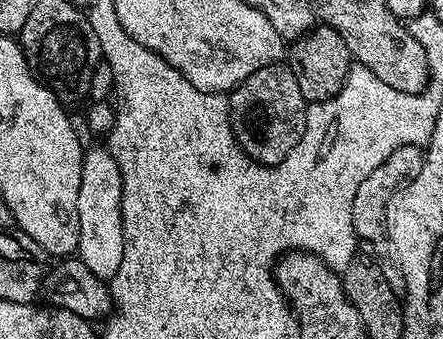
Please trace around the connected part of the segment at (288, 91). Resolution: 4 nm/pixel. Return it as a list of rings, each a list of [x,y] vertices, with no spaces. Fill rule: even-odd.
[[[274,62],[255,70],[255,74],[228,93],[228,98],[229,121],[237,144],[256,164],[283,162],[295,150],[299,138],[303,138],[307,102],[288,63]]]

